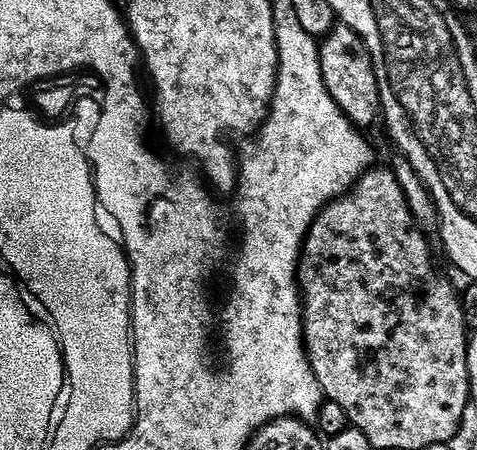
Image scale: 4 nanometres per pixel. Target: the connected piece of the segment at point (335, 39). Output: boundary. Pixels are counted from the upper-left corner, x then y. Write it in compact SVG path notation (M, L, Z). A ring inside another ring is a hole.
M336 22L335 26L327 30L319 43L319 64L321 65L321 77L325 81L325 89L337 101L341 113L349 117L349 121L360 129L367 129L374 119L381 115L379 106L379 86L375 76L375 66L371 60L371 54L366 45L361 41L349 25Z

